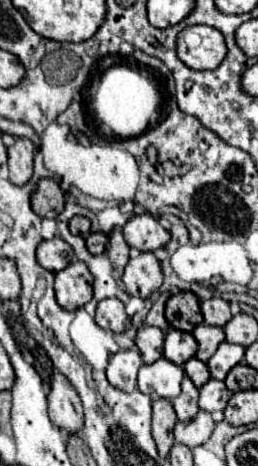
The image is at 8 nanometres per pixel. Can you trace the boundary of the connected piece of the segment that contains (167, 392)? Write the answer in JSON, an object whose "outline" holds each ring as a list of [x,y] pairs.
{"outline":[[[158,359],[152,365],[142,365],[138,373],[138,389],[142,393],[150,391],[156,397],[174,399],[180,395],[180,383],[184,377],[184,369],[168,359]]]}

